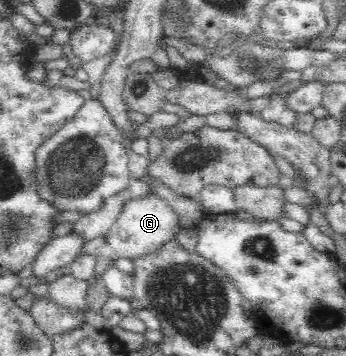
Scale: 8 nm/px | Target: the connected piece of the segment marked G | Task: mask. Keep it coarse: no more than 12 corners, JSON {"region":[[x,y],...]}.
{"region":[[157,195],[129,201],[105,234],[123,259],[159,253],[179,217]]}

